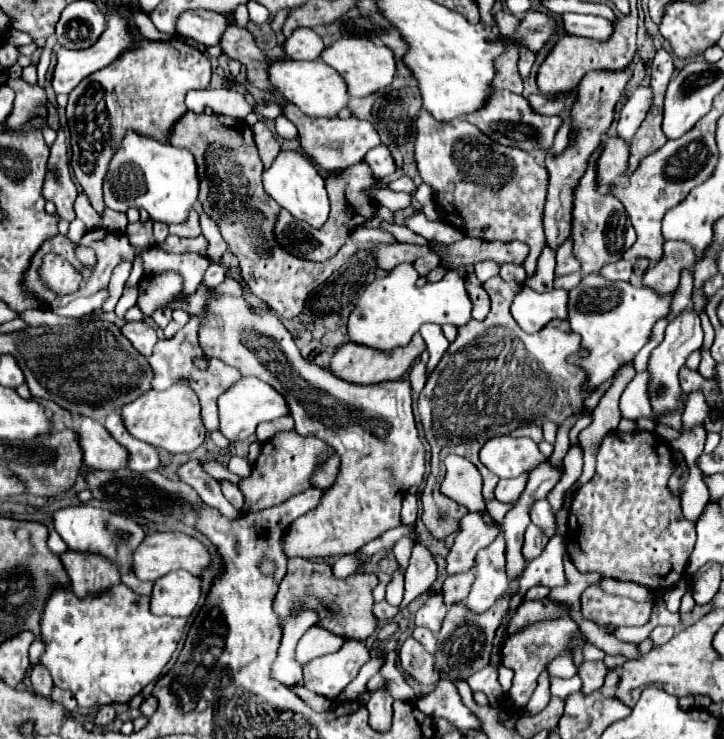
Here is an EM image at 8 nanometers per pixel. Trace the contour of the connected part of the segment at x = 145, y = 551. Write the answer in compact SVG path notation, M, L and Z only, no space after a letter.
M156 531L156 533L146 535L144 541L140 543L140 547L132 553L130 571L140 581L156 581L162 575L176 571L176 569L184 569L184 571L190 571L192 575L200 575L200 571L208 565L210 565L210 555L206 553L204 545L200 541L196 541L194 537L188 537L186 533L180 533L180 531L168 531L168 533Z

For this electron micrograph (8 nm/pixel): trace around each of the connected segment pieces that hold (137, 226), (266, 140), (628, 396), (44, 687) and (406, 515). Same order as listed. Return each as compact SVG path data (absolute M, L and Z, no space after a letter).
M140 221L130 223L126 227L125 234L136 249L148 249L148 247L156 245L156 239L152 235L152 221L148 221L144 225Z
M258 121L256 127L252 127L252 133L254 133L256 145L258 145L258 153L260 153L262 163L266 167L270 167L270 163L274 161L274 157L280 151L280 143L276 141L276 137L270 133L270 129L262 121Z
M650 371L636 373L632 381L626 385L622 397L620 397L620 415L622 417L652 417L652 407L648 399L648 381Z
M34 667L32 673L30 673L30 681L32 681L32 687L38 695L42 697L50 697L50 691L52 691L52 679L50 679L50 673L44 669L44 667Z
M406 493L404 495L401 508L401 522L403 525L414 526L418 513L417 500L416 494Z

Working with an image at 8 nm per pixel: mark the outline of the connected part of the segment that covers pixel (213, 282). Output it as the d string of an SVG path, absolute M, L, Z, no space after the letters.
M212 263L212 265L208 267L202 283L204 283L206 287L218 287L224 279L226 279L226 267L222 267L222 265L218 265L218 263Z

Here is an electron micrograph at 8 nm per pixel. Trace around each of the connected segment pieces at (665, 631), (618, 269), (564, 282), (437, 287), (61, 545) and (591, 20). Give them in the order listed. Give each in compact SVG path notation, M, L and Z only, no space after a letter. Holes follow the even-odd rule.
M656 627L650 637L654 641L654 645L662 645L662 643L668 643L672 637L674 637L674 627Z
M620 259L618 263L610 263L610 265L602 267L600 275L606 277L606 279L610 279L610 281L630 281L632 269L634 269L634 263Z
M570 273L570 275L564 275L564 277L556 277L554 279L554 289L572 289L576 287L578 283L582 281L582 275L580 273Z
M402 263L390 271L388 277L372 281L358 299L356 309L348 317L348 337L356 345L364 345L376 351L392 351L406 347L422 323L448 323L446 307L456 309L452 325L466 325L470 321L472 303L464 289L464 279L458 271L446 271L442 281L416 287L419 274L412 263ZM444 315L444 317L442 317Z
M50 531L48 547L50 547L50 551L52 551L52 553L56 553L56 555L60 555L60 553L64 553L64 551L68 549L68 547L66 547L66 543L62 541L62 537L60 537L56 531Z
M566 13L562 27L572 35L588 39L608 39L614 33L614 25L604 17L576 13Z

